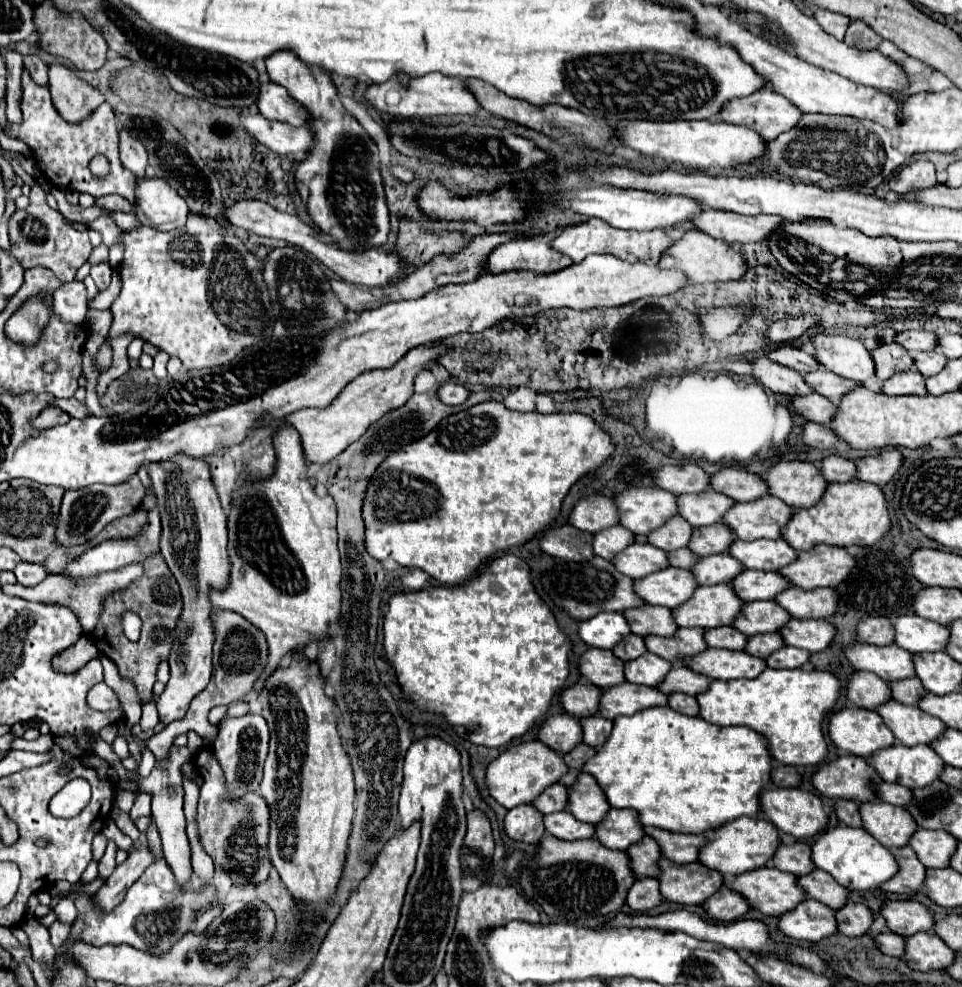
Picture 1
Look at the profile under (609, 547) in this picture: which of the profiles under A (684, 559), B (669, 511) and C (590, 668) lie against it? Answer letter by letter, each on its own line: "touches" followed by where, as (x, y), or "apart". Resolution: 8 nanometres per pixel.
A: apart
B: touches (627, 529)
C: apart

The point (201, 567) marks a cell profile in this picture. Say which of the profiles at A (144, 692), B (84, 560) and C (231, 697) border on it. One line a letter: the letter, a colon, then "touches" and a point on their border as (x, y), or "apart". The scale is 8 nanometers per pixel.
A: touches (182, 605)
B: touches (161, 529)
C: touches (211, 673)

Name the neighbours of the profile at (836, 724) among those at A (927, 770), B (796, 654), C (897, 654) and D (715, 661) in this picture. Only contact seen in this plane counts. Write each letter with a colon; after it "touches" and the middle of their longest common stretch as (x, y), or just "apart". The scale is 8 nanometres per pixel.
A: touches (881, 749)
B: apart
C: apart
D: apart

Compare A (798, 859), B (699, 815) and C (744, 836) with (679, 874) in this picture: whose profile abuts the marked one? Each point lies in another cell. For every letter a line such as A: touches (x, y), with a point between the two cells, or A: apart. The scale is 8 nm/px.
A: apart
B: apart
C: touches (714, 870)

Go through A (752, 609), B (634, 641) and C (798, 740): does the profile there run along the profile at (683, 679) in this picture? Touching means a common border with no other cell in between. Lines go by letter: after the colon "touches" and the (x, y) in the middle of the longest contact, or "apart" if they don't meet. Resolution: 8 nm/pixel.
A: apart
B: apart
C: touches (705, 689)

